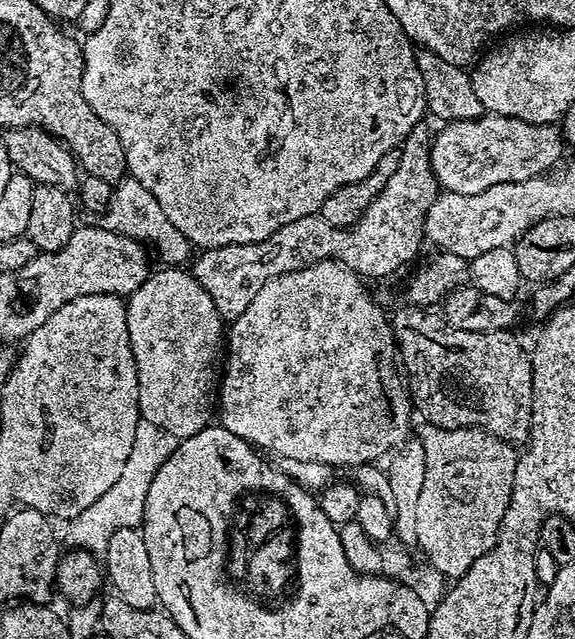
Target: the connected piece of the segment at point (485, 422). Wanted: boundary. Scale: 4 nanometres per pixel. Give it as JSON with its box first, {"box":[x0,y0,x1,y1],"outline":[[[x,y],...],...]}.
{"box":[392,307,532,445],"outline":[[[405,307],[392,316],[394,342],[398,345],[400,364],[408,377],[412,404],[417,415],[419,412],[426,424],[437,428],[481,428],[509,444],[525,445],[530,439],[532,422],[532,362],[527,345],[525,348],[510,330],[460,330],[429,307]]]}

